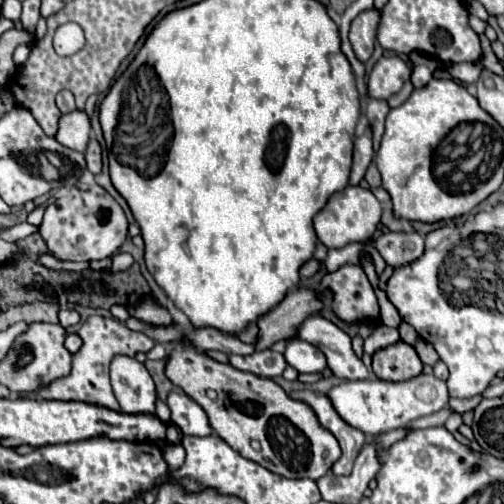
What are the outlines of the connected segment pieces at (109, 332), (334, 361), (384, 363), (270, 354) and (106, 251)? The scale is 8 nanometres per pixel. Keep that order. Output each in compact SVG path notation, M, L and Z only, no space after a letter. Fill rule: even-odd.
M93 315L89 317L81 329L77 331L77 335L81 337L81 347L79 351L73 353L73 363L71 363L71 373L59 379L49 381L47 385L41 385L37 391L29 391L29 393L19 393L19 395L27 395L27 397L39 397L39 399L61 399L61 401L83 401L83 403L91 403L91 405L99 405L99 407L107 407L111 411L119 411L119 403L113 395L111 389L111 381L109 381L109 365L113 361L113 357L117 355L127 355L127 357L135 357L137 353L149 353L155 345L153 339L149 339L143 333L137 331L129 331L121 321L117 319L107 319L107 317L99 317Z
M307 317L299 327L297 335L301 341L307 341L319 347L327 357L327 367L335 377L341 379L365 379L369 377L369 369L355 357L351 349L351 339L337 325L323 317Z
M397 341L373 355L373 373L383 381L407 381L417 377L423 369L415 349L403 341Z
M271 349L257 351L253 355L231 355L231 365L239 371L249 371L259 377L277 377L285 369L285 359L281 353L275 353Z
M97 183L73 185L69 195L47 207L39 233L49 251L61 261L93 261L111 257L127 239L127 217L119 203Z

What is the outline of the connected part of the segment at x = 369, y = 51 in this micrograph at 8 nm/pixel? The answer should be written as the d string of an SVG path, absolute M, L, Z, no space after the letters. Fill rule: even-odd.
M369 9L369 11L361 11L351 23L349 41L351 41L353 51L361 63L365 63L373 55L379 19L381 19L381 11Z

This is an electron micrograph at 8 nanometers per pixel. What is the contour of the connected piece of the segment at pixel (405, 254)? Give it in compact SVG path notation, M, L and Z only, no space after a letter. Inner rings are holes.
M415 229L399 231L399 233L385 231L375 241L375 247L389 265L399 267L423 255L423 237Z

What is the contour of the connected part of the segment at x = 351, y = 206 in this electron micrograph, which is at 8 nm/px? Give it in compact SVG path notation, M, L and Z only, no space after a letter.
M345 187L343 191L337 191L327 205L315 215L313 225L317 239L327 249L341 249L349 243L363 243L373 237L377 225L381 221L381 203L375 199L371 189L363 187Z

